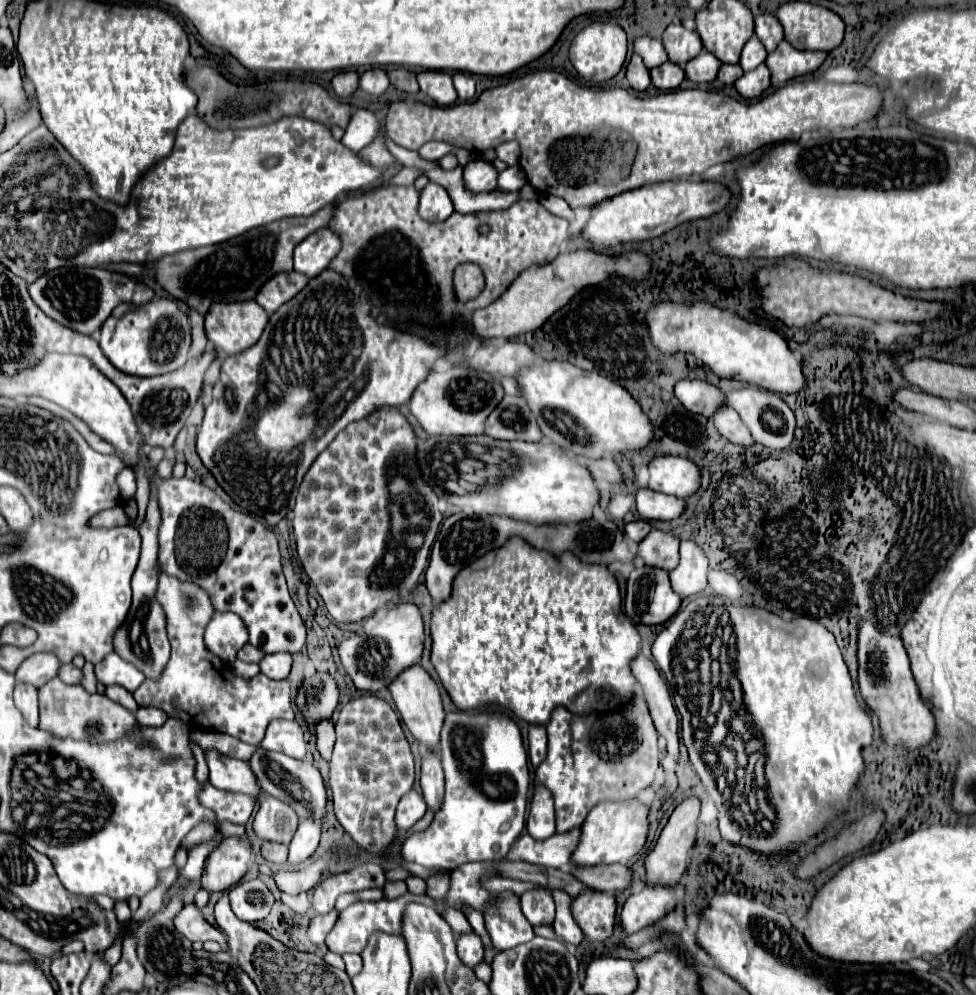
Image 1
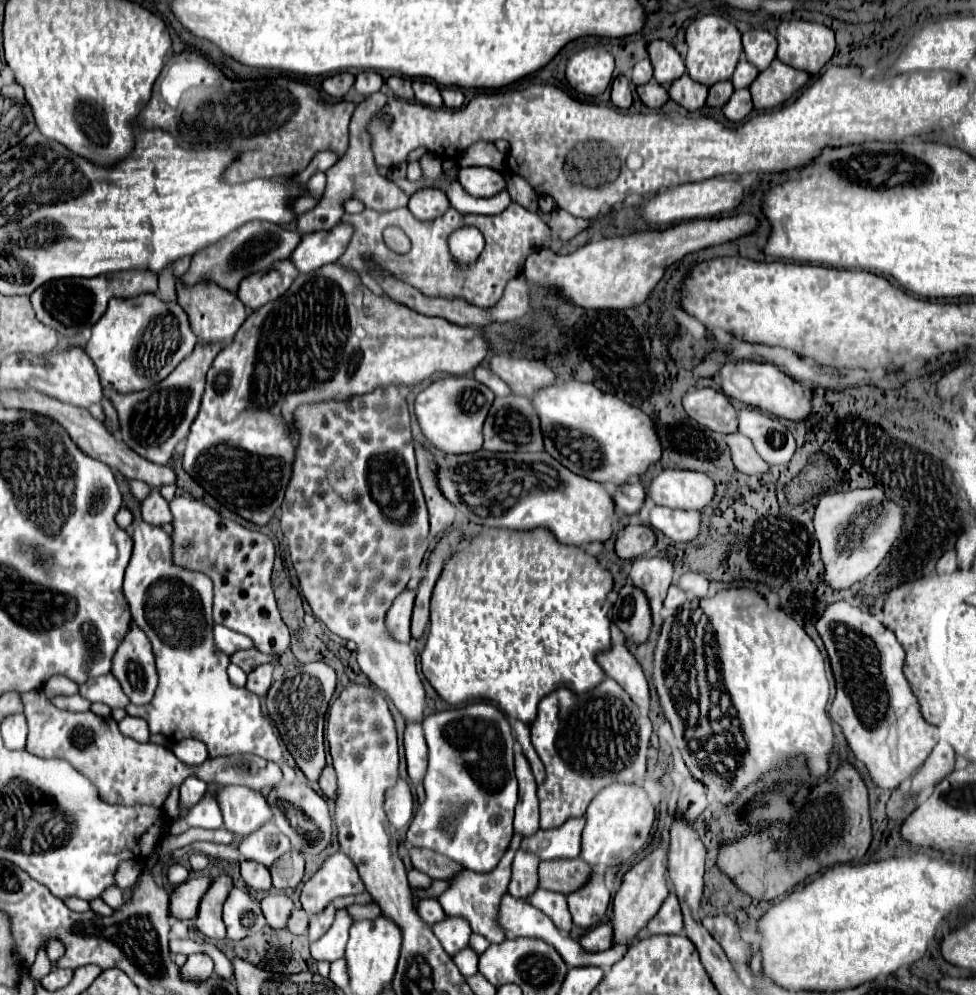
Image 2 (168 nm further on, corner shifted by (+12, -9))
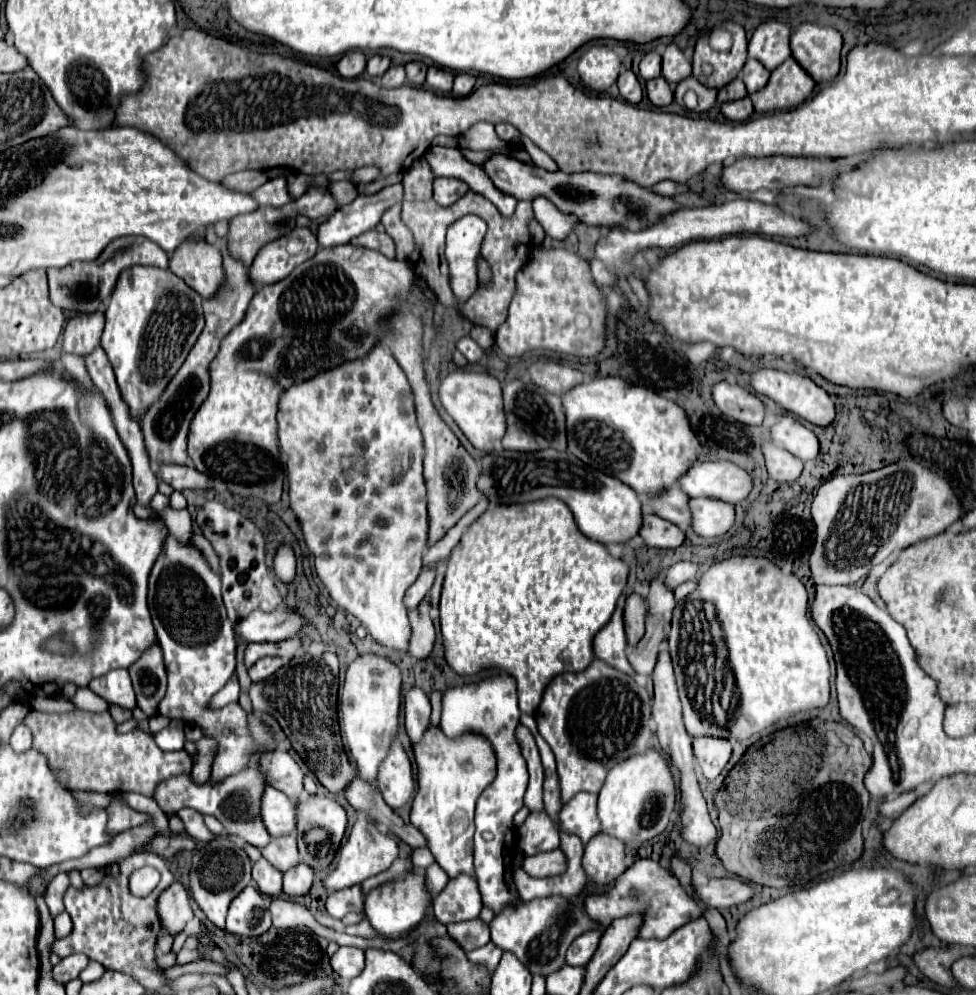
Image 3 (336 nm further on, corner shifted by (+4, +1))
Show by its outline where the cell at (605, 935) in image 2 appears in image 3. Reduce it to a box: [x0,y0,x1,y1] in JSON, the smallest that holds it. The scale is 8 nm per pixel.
[566,931,602,967]

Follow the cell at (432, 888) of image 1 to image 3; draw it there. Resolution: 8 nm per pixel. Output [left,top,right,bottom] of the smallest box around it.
[426,863,448,895]

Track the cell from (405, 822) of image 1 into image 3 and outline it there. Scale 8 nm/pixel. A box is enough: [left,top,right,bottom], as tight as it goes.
[376,737,414,809]

